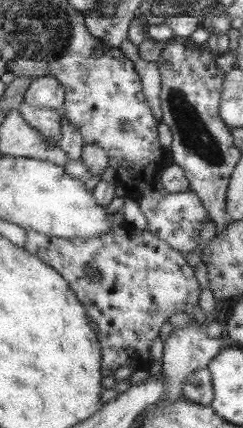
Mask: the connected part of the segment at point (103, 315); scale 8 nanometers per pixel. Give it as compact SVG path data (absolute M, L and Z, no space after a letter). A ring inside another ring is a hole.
M124 223L100 237L75 238L74 240L42 234L30 228L26 228L26 233L28 236L26 236L25 249L57 269L69 281L70 287L78 295L82 305L86 307L86 314L93 324L94 331L98 333L98 339L102 345L104 377L113 375L122 366L131 366L133 370L149 370L156 367L150 357L150 348L152 348L152 342L158 338L162 326L168 322L172 314L185 312L196 321L206 320L206 314L202 312L198 304L202 286L196 278L196 270L186 262L185 256L182 256L178 249L174 249L168 242L147 229L140 230L129 223ZM90 266L102 272L102 279L96 280L90 277L90 271L88 271Z

